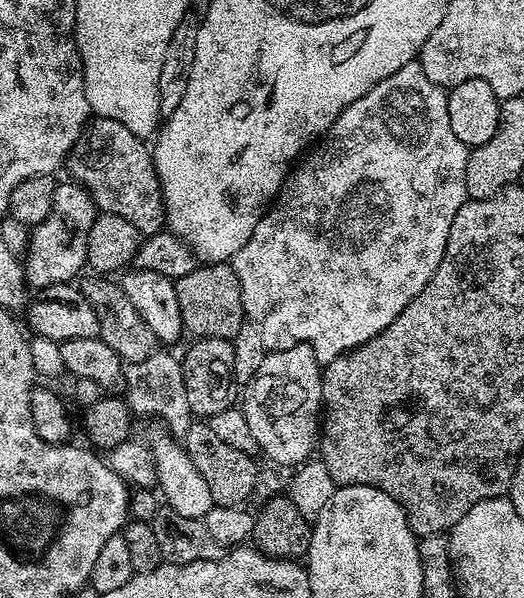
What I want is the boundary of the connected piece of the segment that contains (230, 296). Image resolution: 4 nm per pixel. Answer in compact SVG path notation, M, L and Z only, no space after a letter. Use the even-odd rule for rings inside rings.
M201 263L191 275L174 280L175 299L179 299L179 315L186 334L198 337L227 337L233 339L247 320L243 299L239 291L239 279L232 264Z

